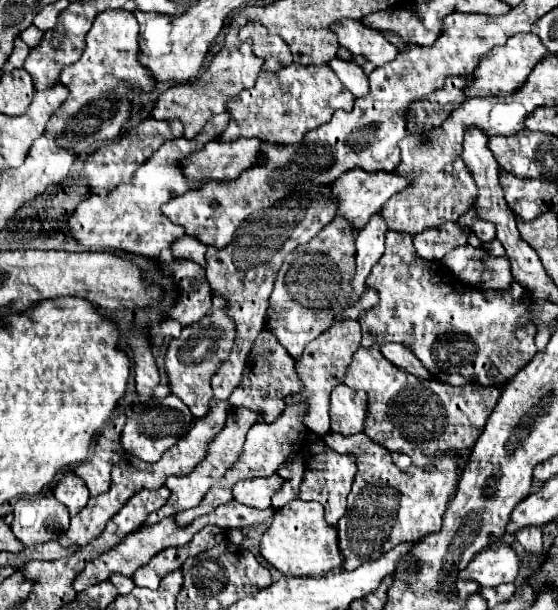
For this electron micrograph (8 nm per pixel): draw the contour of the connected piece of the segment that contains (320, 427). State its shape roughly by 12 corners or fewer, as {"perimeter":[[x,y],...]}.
{"perimeter":[[334,321],[296,359],[304,427],[330,431],[328,395],[360,347],[358,321]]}

